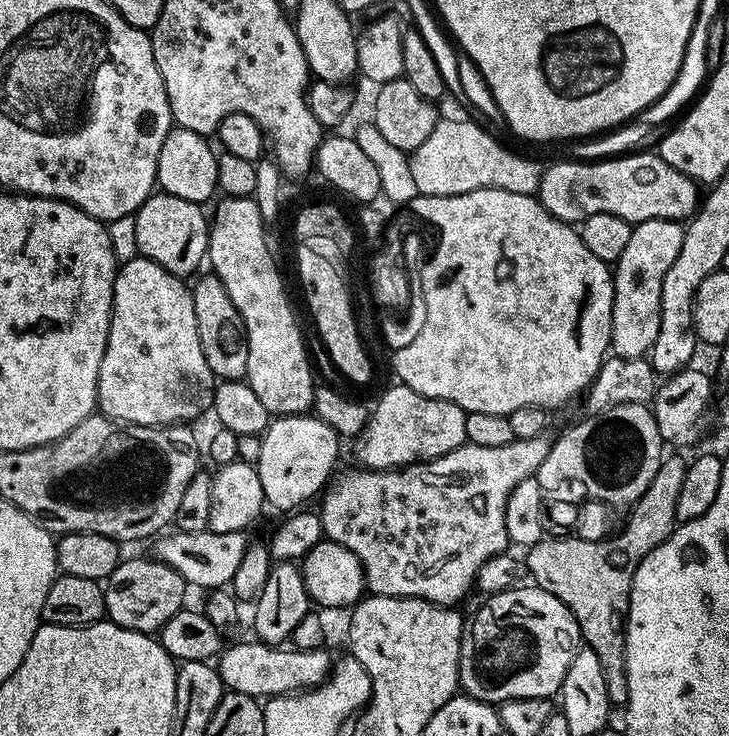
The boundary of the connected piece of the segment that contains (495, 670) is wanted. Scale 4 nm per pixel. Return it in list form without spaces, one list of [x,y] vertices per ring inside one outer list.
[[[513,586],[504,592],[493,592],[485,600],[488,601],[473,614],[472,620],[470,616],[464,630],[464,637],[462,638],[462,646],[460,647],[460,688],[462,689],[463,695],[473,696],[475,700],[481,700],[493,706],[499,706],[504,701],[513,700],[514,698],[555,697],[559,693],[562,682],[566,678],[566,670],[570,670],[570,662],[574,662],[574,654],[577,648],[581,647],[582,644],[580,627],[572,611],[558,598],[554,598],[554,594],[550,594],[546,590],[535,586],[529,586],[529,588]]]

